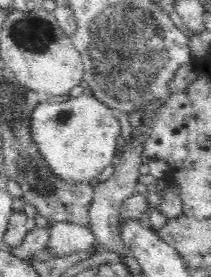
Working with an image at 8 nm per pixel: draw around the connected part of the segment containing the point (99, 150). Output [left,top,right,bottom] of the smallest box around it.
[32,92,121,182]

